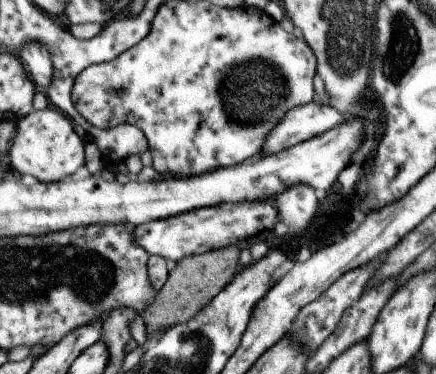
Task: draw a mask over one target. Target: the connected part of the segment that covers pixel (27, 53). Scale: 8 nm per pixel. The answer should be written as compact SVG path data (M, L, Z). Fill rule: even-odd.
M34 41L25 44L20 50L24 67L30 72L30 76L38 81L41 91L46 90L54 76L53 56L49 48L40 41Z

